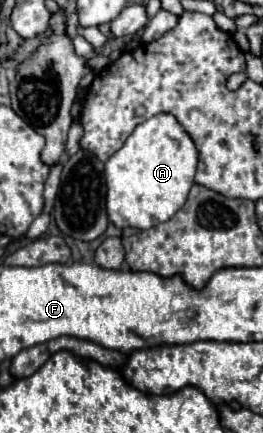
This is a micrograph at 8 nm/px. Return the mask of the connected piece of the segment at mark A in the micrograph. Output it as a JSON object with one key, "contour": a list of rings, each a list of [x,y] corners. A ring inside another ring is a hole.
{"contour":[[[161,112],[145,122],[141,122],[133,134],[127,138],[125,146],[117,150],[107,162],[105,162],[105,178],[107,178],[107,216],[117,228],[135,226],[141,230],[147,230],[151,226],[157,226],[161,222],[167,222],[187,200],[187,194],[191,186],[195,184],[195,170],[197,170],[197,158],[199,152],[195,150],[195,142],[191,142],[191,136],[183,126],[179,126],[179,120],[173,114]]]}

